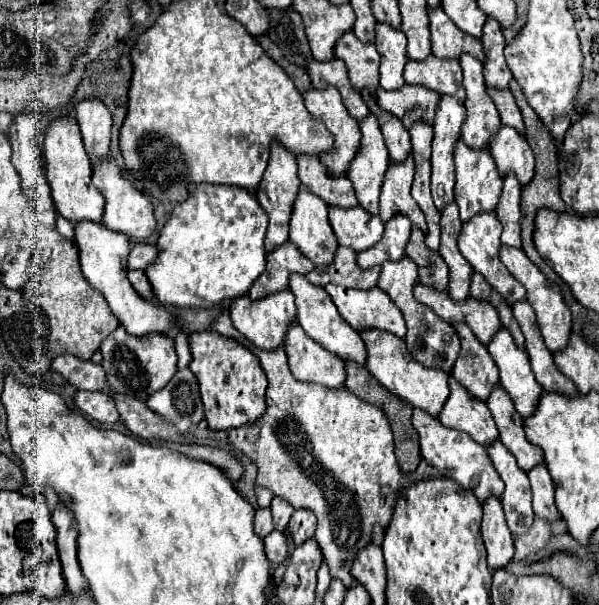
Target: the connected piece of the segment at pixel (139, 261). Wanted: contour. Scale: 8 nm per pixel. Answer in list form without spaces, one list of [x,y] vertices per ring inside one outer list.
[[[134,244],[128,256],[130,270],[146,270],[158,258],[158,250],[152,244]]]

